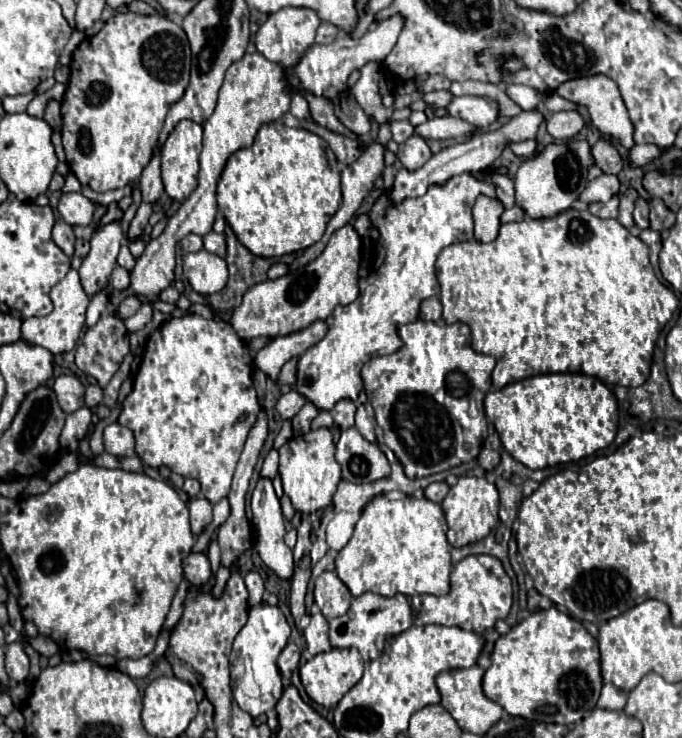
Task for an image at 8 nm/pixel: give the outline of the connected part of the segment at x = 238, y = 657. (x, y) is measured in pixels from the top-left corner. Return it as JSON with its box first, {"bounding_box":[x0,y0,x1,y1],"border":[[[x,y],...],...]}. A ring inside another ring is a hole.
{"bounding_box":[231,604,291,718],"border":[[[259,604],[259,606],[253,606],[249,610],[249,620],[241,628],[241,632],[237,634],[237,638],[233,642],[233,650],[231,650],[231,692],[233,692],[233,698],[239,704],[239,708],[245,710],[247,714],[251,714],[253,718],[273,710],[281,698],[283,684],[281,684],[281,674],[275,666],[275,660],[281,654],[281,650],[285,648],[289,634],[291,634],[291,626],[287,624],[283,612],[277,606]],[[243,674],[253,674],[253,682],[257,688],[255,698],[247,696],[247,692],[243,688]]]}

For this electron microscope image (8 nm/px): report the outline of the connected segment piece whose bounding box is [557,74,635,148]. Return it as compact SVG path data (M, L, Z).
M591 76L591 78L575 78L575 80L569 80L565 82L563 86L559 86L557 90L559 96L579 104L579 106L585 106L589 110L589 116L591 116L591 122L593 126L601 132L601 134L607 134L611 136L613 140L617 140L619 144L623 144L625 148L631 148L635 142L633 142L633 132L635 132L635 126L629 118L629 112L627 112L627 106L619 94L619 88L615 82L611 82L607 76Z

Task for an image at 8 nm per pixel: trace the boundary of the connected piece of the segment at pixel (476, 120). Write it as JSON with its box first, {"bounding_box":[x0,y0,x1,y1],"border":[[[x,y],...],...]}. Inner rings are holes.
{"bounding_box":[447,96,497,126],"border":[[[461,96],[449,102],[447,112],[473,126],[489,126],[497,120],[497,102],[481,96]]]}

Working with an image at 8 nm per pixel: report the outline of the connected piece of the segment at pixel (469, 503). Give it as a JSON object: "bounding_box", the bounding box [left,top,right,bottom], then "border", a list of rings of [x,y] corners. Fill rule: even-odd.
{"bounding_box":[441,476,499,546],"border":[[[461,476],[459,482],[449,490],[445,500],[441,502],[441,508],[445,512],[449,532],[447,540],[451,546],[465,546],[471,542],[477,542],[485,538],[491,528],[499,522],[497,510],[499,510],[499,492],[493,482],[487,478],[475,478],[475,476]]]}

